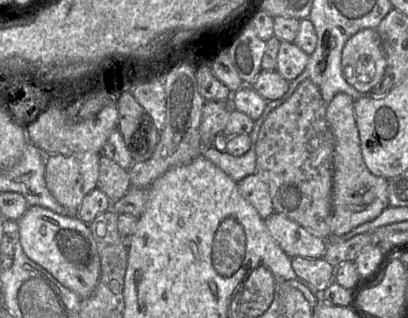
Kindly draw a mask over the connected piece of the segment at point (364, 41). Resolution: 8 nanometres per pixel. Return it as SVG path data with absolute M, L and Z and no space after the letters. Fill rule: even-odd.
M376 29L360 30L345 43L342 74L361 94L368 94L381 81L385 67L386 58Z

